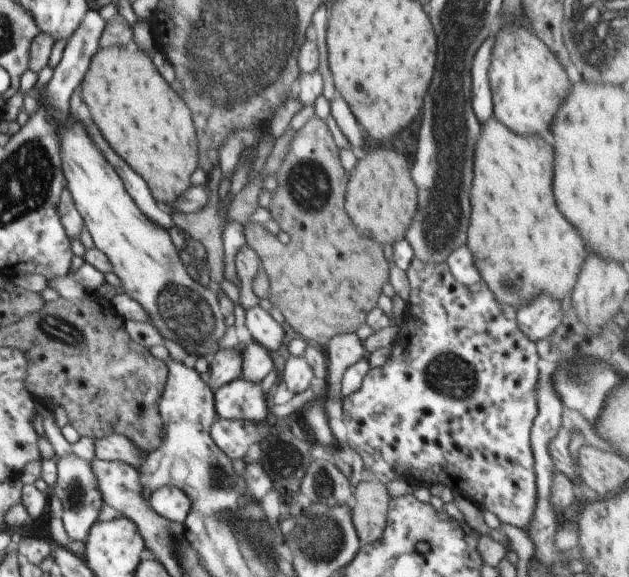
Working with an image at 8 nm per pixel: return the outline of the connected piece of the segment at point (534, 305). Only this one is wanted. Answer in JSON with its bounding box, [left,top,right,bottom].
[516,293,563,345]

